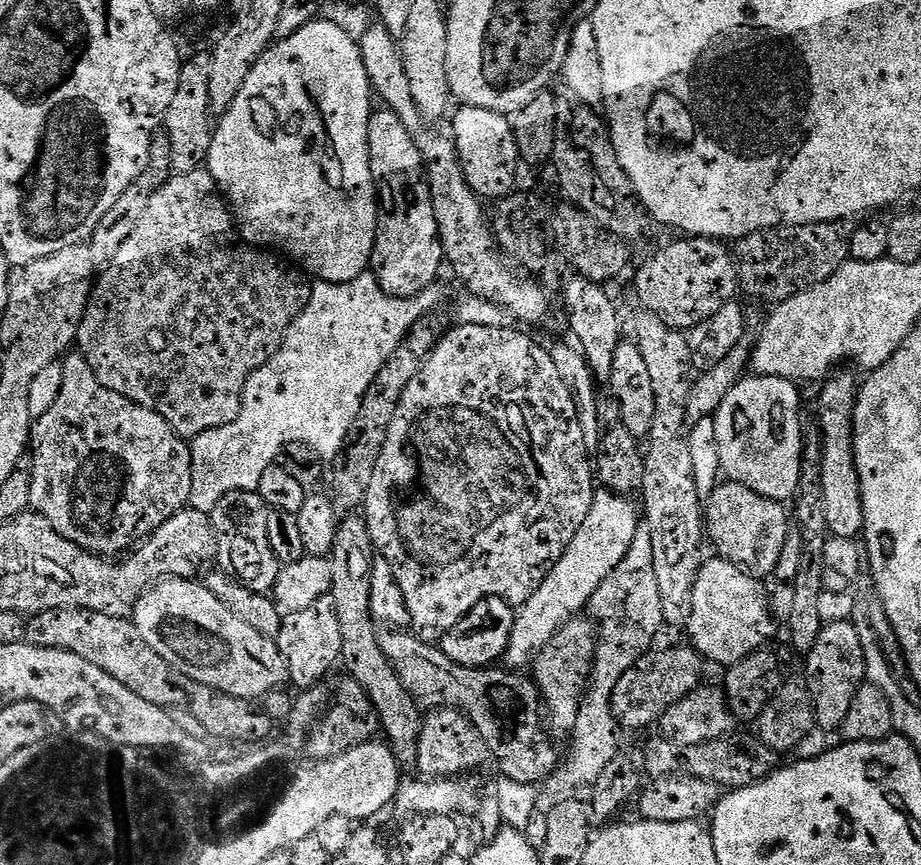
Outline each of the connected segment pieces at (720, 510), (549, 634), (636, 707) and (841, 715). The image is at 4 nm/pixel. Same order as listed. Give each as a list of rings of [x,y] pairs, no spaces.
[[[720,482],[706,500],[706,536],[716,543],[721,557],[757,578],[771,577],[778,566],[782,546],[790,534],[790,512],[779,500],[771,500],[741,484]]]
[[[607,490],[597,491],[593,495],[590,514],[586,514],[586,522],[582,522],[582,526],[578,526],[578,534],[574,534],[574,542],[570,542],[566,554],[562,554],[562,558],[552,567],[547,578],[540,583],[536,593],[526,603],[519,605],[516,612],[516,625],[510,634],[508,651],[502,657],[503,663],[508,663],[505,665],[509,669],[524,670],[527,664],[529,667],[553,640],[557,632],[565,624],[577,619],[583,613],[580,612],[583,608],[587,609],[591,605],[592,596],[598,590],[598,586],[602,586],[602,582],[606,582],[606,578],[614,570],[614,566],[618,566],[618,562],[622,562],[622,558],[626,558],[626,550],[630,550],[630,542],[634,542],[634,534],[642,523],[641,513],[638,511],[637,505],[635,508],[632,503],[633,501],[629,497],[617,496],[615,492]]]
[[[685,646],[685,648],[664,648],[661,652],[656,651],[652,650],[641,656],[632,668],[622,674],[613,691],[613,713],[616,715],[617,722],[625,729],[644,728],[647,724],[655,725],[666,714],[666,710],[670,710],[670,706],[689,696],[695,688],[701,687],[703,680],[700,679],[704,676],[706,661],[695,648]]]
[[[851,619],[833,624],[825,623],[813,648],[806,654],[806,660],[808,688],[813,710],[816,712],[815,727],[835,733],[842,726],[842,722],[846,722],[850,702],[854,702],[854,694],[858,694],[860,685],[866,680],[862,638],[858,638],[855,623]]]

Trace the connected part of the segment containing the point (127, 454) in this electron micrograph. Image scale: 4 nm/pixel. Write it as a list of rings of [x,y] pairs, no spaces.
[[[69,354],[62,361],[64,385],[48,420],[35,421],[30,441],[32,485],[28,489],[28,498],[31,510],[40,512],[39,519],[63,540],[68,540],[83,552],[108,558],[106,556],[116,556],[127,548],[128,551],[135,549],[141,543],[138,524],[142,520],[136,516],[148,516],[144,518],[146,528],[150,524],[160,527],[167,521],[168,494],[172,494],[168,486],[192,488],[194,460],[192,464],[192,452],[188,449],[191,447],[167,422],[147,408],[140,408],[125,396],[102,386],[88,365],[87,355],[76,355]]]

